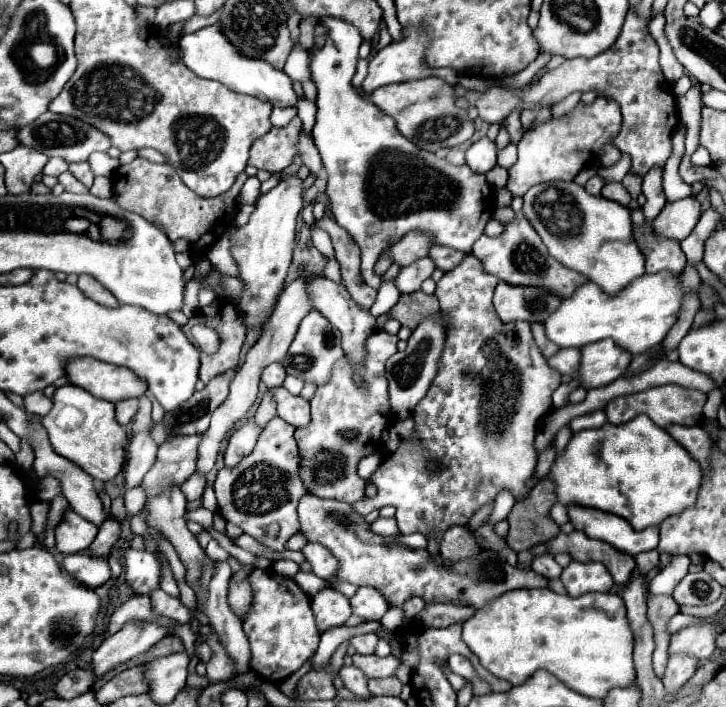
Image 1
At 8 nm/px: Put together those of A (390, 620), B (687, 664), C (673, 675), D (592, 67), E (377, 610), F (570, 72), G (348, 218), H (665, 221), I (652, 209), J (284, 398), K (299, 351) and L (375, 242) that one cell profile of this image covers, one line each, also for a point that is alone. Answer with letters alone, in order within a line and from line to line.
A
B C
D F
E
G L
H
I
J
K

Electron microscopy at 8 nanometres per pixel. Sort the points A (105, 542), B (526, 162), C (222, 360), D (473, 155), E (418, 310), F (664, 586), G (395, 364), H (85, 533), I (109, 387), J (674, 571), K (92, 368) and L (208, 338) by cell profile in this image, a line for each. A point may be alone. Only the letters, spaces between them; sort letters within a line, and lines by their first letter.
A
B
C
D
E
F J
G
H
I K
L

